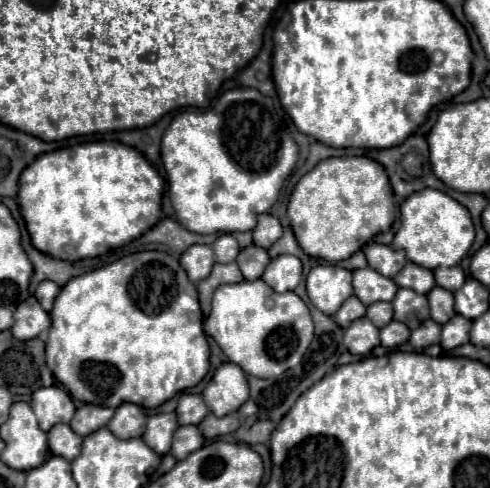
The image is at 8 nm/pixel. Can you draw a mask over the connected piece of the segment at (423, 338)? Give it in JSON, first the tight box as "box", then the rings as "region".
{"box":[410,319,440,349],"region":[[[426,319],[420,323],[418,329],[412,331],[410,335],[410,343],[416,347],[416,349],[424,349],[428,345],[434,345],[440,341],[440,325],[432,319]]]}

